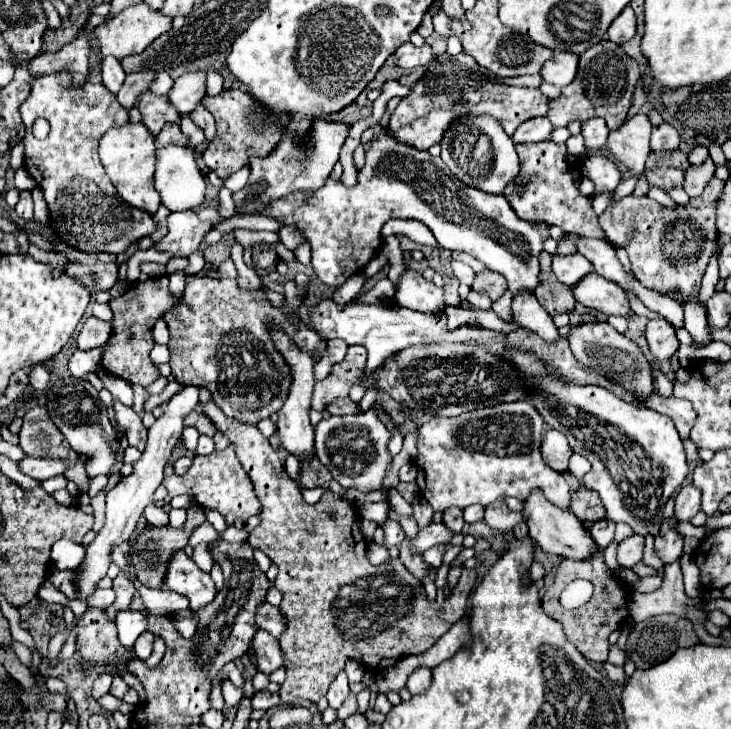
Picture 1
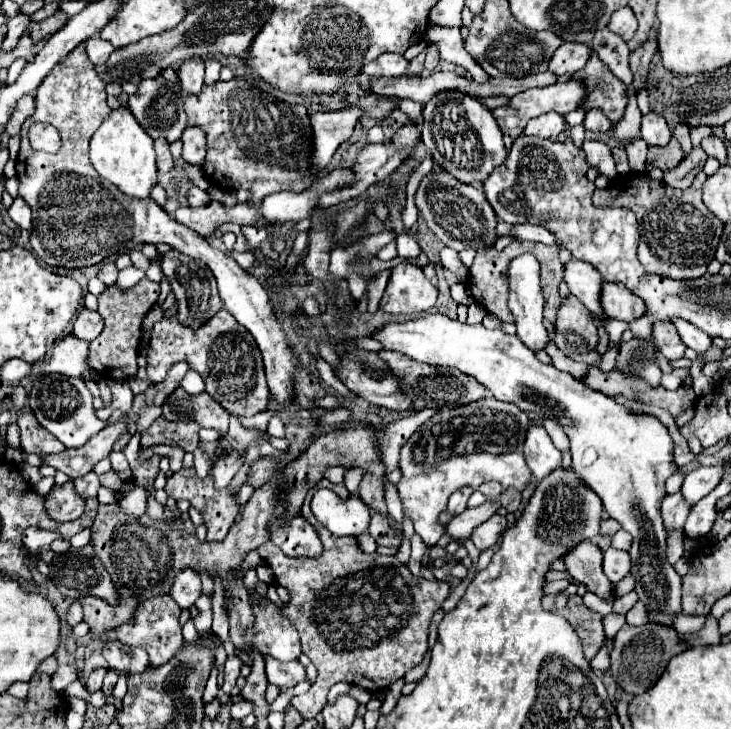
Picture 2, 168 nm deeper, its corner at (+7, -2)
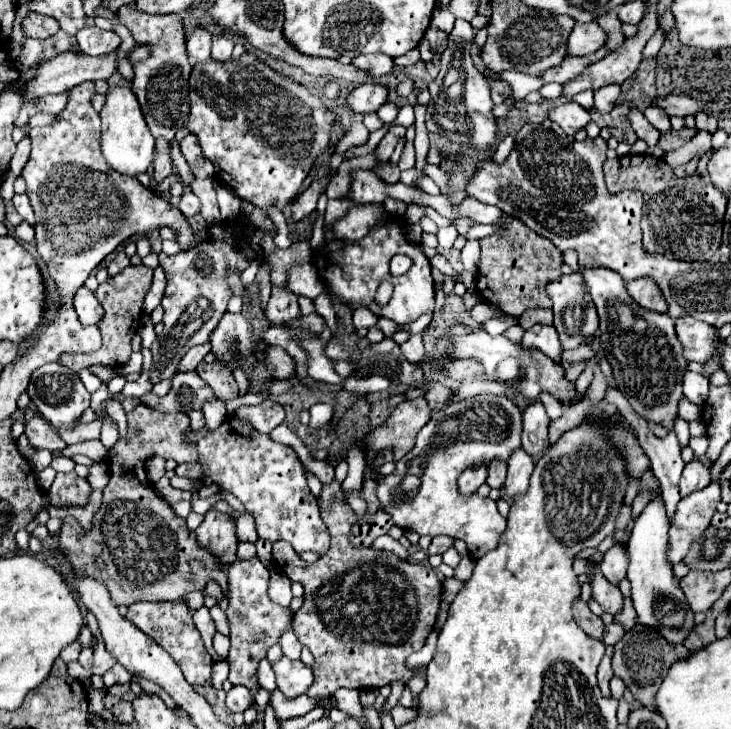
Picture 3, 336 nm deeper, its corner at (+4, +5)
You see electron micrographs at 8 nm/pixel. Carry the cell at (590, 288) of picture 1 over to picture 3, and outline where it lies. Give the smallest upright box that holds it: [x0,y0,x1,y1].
[626,277,668,313]

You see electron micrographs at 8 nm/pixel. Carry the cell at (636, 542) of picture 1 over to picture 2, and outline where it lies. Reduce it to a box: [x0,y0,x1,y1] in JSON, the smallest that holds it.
[603,548,631,584]

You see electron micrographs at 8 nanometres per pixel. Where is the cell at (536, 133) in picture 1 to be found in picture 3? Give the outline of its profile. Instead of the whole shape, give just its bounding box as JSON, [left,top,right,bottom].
[548,101,592,135]

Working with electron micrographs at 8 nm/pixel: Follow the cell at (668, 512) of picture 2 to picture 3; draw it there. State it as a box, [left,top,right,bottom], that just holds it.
[680,459,714,497]

